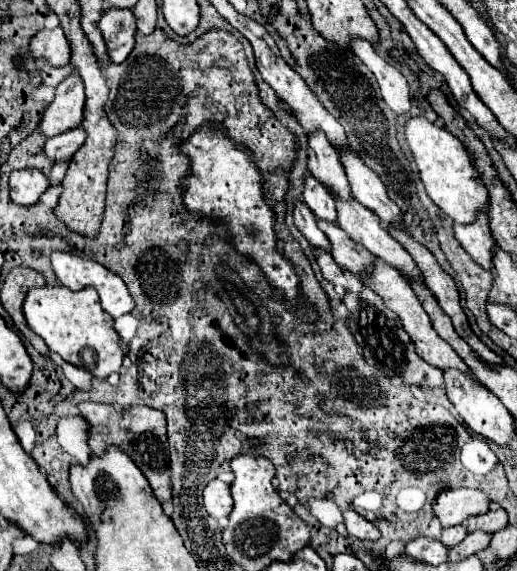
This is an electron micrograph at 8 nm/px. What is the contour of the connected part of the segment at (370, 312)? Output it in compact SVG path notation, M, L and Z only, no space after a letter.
M365 288L359 296L345 294L343 304L349 308L349 330L353 332L357 344L363 350L363 356L367 360L373 360L375 368L381 370L389 380L403 382L403 384L415 384L415 386L427 386L427 388L443 388L443 372L425 360L421 360L415 352L415 346L411 344L411 338L399 324L399 318L395 312L391 312L379 294L375 294L371 288Z

